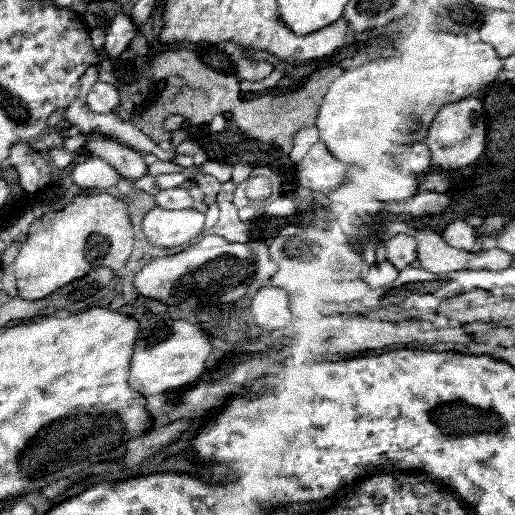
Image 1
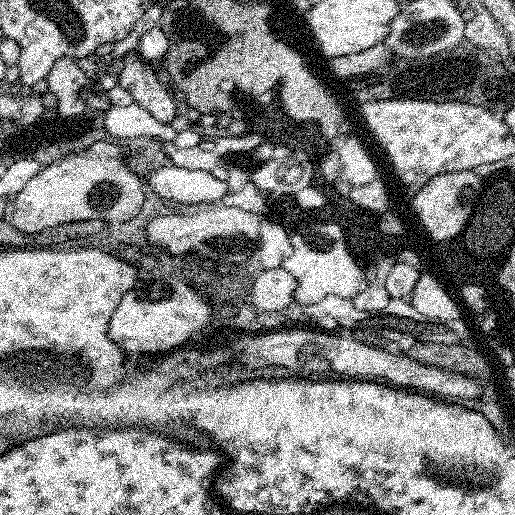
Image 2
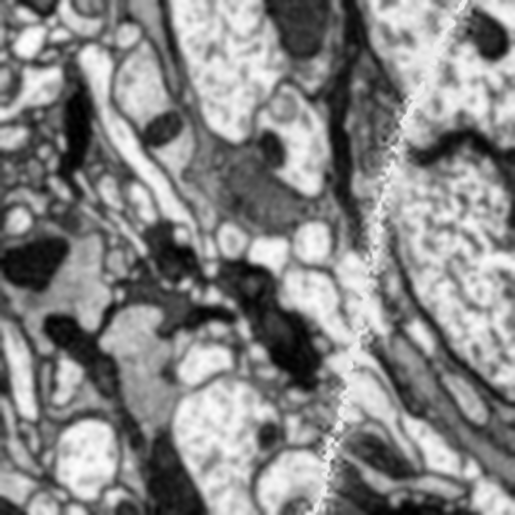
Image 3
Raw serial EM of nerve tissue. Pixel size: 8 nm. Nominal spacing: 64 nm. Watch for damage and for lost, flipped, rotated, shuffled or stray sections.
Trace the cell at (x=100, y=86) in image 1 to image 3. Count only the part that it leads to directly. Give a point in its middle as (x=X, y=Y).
(x=19, y=220)

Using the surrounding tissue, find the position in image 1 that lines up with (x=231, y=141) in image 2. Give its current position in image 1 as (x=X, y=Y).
(x=197, y=174)

